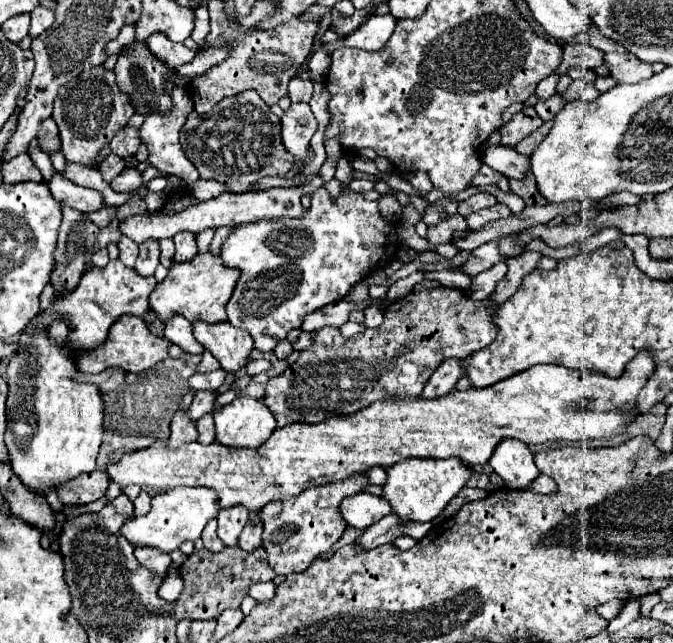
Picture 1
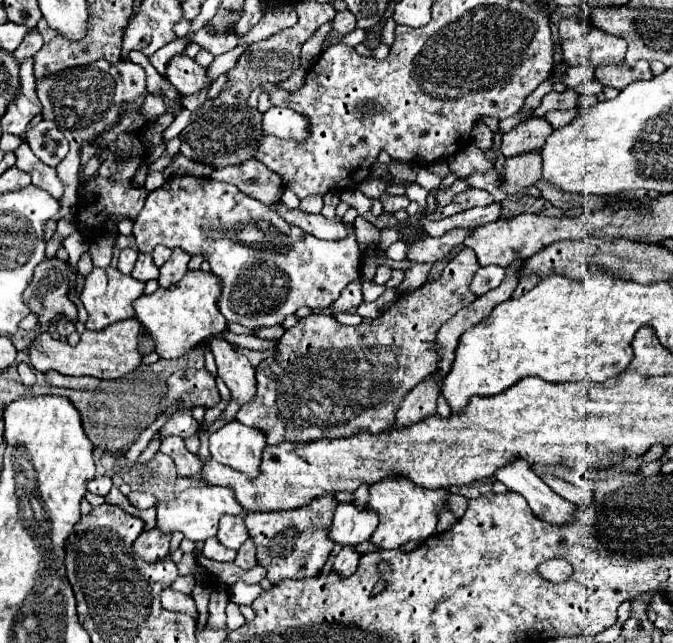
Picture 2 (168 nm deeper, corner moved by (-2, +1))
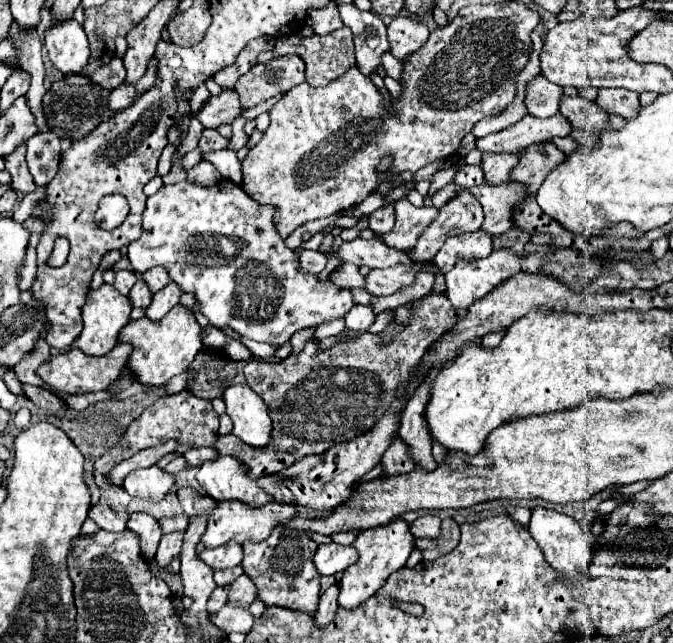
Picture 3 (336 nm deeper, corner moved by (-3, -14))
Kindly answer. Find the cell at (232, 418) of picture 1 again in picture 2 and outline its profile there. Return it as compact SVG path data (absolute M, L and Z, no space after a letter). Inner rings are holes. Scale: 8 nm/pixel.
M230 421L224 427L210 433L210 455L250 477L258 475L260 455L266 447L266 435L260 429L250 429L240 421Z

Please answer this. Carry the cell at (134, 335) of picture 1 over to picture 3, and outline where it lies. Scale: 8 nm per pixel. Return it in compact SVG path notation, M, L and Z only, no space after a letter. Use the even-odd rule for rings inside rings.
M117 344L109 354L93 358L83 354L77 348L71 348L69 352L61 352L57 356L51 356L47 362L43 362L37 370L37 374L51 384L55 390L67 392L67 394L85 394L85 392L97 392L97 390L107 390L113 380L117 380L119 372L125 368L127 358L131 354L131 344Z

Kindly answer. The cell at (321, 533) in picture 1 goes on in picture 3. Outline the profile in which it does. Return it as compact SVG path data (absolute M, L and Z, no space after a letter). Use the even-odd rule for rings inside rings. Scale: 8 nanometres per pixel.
M287 526L273 528L271 536L263 542L243 544L243 570L257 586L257 598L265 606L281 606L297 612L307 612L315 616L319 600L319 574L315 572L313 554L317 544L309 540L303 532L297 532Z

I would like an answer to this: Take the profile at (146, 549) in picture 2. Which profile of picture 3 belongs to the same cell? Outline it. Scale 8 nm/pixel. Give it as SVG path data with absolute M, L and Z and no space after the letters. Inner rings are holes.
M171 532L171 534L161 536L161 542L155 554L157 566L161 568L169 566L169 562L181 554L181 546L183 546L183 532Z

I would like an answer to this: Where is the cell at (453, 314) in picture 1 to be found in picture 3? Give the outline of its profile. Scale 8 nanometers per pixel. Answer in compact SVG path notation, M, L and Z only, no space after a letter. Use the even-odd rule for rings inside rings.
M429 294L421 300L415 300L411 306L401 306L395 310L395 318L399 324L407 324L403 332L389 344L383 346L379 334L363 334L357 340L341 342L331 346L329 350L317 354L317 342L309 340L305 350L299 356L287 356L281 362L247 362L243 372L247 384L253 392L257 392L263 402L267 404L269 416L273 420L273 434L271 444L267 448L251 448L243 446L237 436L219 436L215 442L215 450L219 456L235 456L241 464L247 464L247 474L253 478L261 478L265 474L279 472L279 468L287 468L297 460L303 460L311 454L321 454L331 446L337 446L345 440L351 440L359 434L365 434L375 422L385 414L389 404L395 398L397 384L409 376L409 370L423 358L427 346L435 342L445 330L449 330L459 318L463 318L467 310L455 310L445 294Z

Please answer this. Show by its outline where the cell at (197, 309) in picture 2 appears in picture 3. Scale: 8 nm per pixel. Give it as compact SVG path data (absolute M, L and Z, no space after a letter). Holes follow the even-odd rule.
M177 304L171 312L165 314L163 320L153 322L149 318L131 320L117 336L119 342L131 344L133 352L129 356L127 368L131 370L133 378L145 386L161 386L169 378L181 374L187 370L187 366L193 362L195 354L203 348L201 344L201 326L195 320L193 314L189 314L181 304Z

